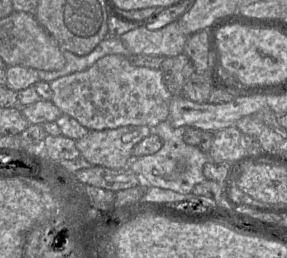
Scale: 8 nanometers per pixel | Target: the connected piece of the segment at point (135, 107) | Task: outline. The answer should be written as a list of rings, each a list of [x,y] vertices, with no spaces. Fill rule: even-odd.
[[[106,55],[88,69],[57,78],[49,85],[52,103],[62,114],[73,117],[89,131],[128,125],[154,128],[168,120],[173,99],[160,69],[135,66],[121,55]]]

